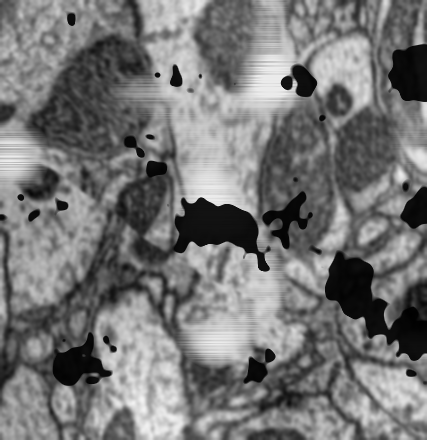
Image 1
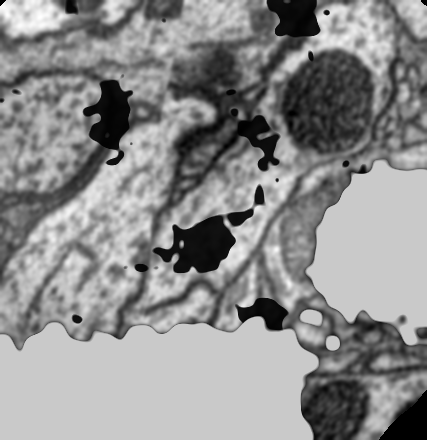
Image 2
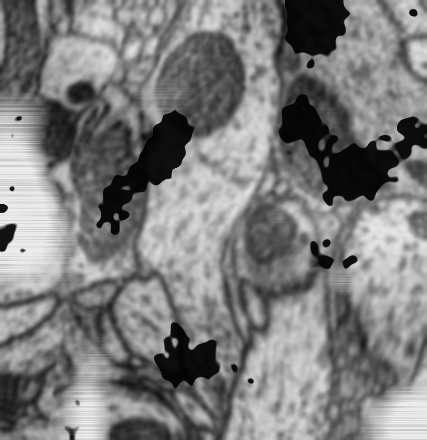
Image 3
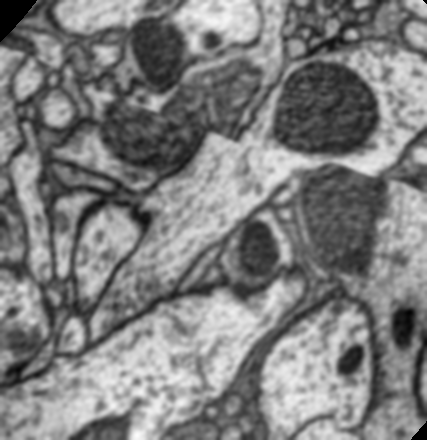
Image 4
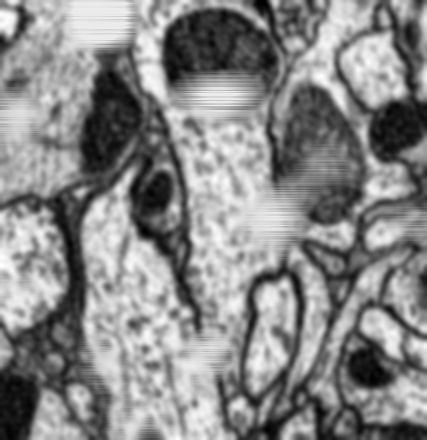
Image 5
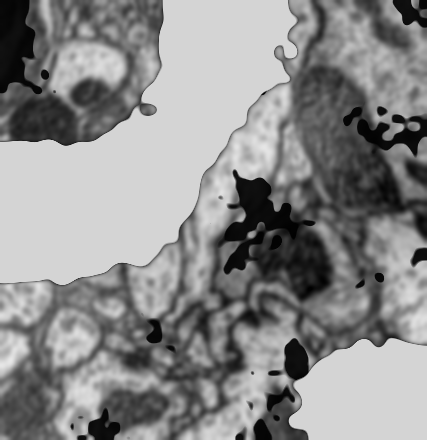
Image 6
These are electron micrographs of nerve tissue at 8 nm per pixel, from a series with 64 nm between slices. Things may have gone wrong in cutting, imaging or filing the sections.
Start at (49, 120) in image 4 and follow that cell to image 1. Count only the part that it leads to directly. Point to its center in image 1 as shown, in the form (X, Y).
(372, 229)

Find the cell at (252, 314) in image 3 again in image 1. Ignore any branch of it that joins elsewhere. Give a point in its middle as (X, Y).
(156, 287)

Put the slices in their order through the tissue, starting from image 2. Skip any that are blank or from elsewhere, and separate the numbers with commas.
2, 5, 4, 3, 1, 6

